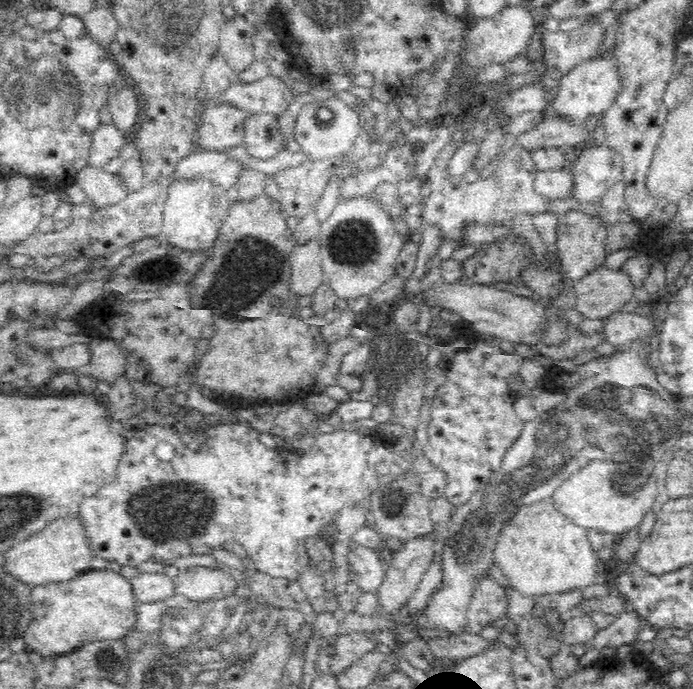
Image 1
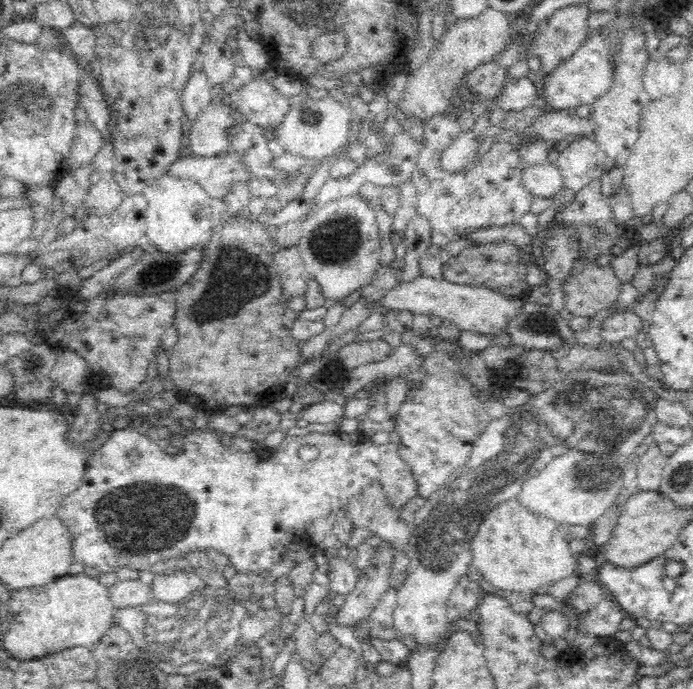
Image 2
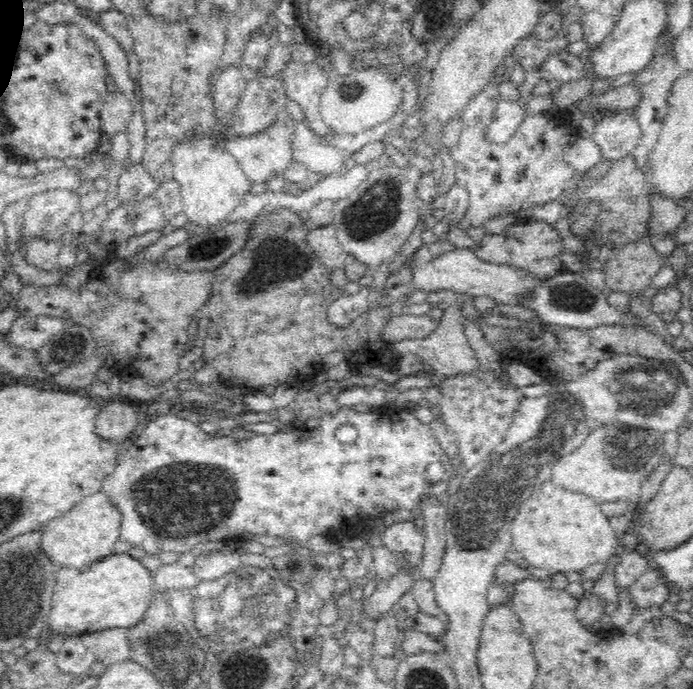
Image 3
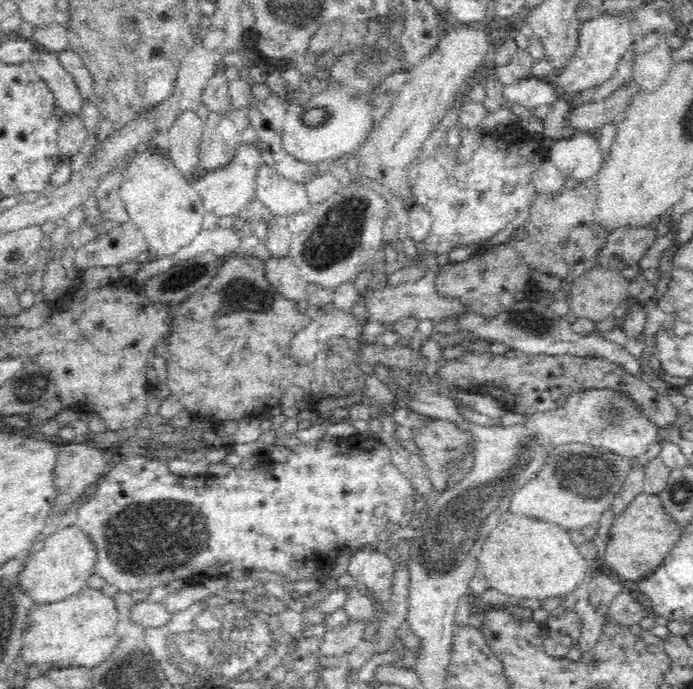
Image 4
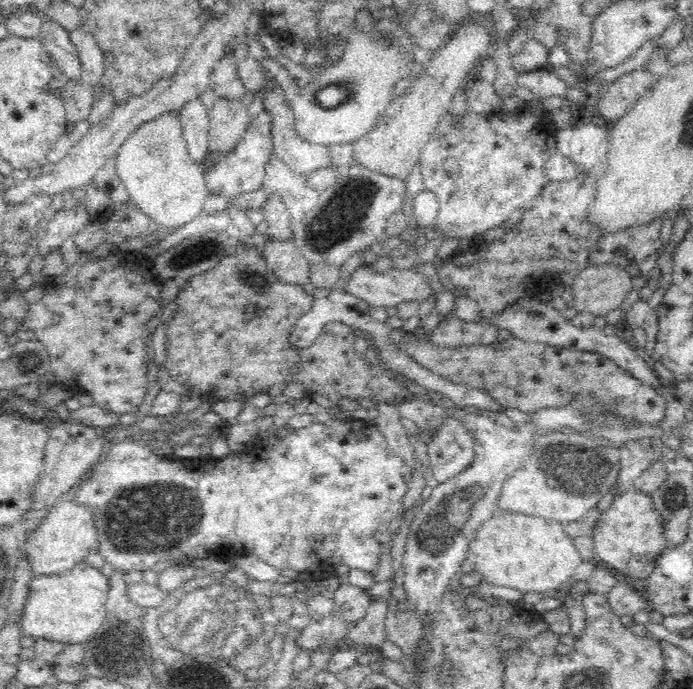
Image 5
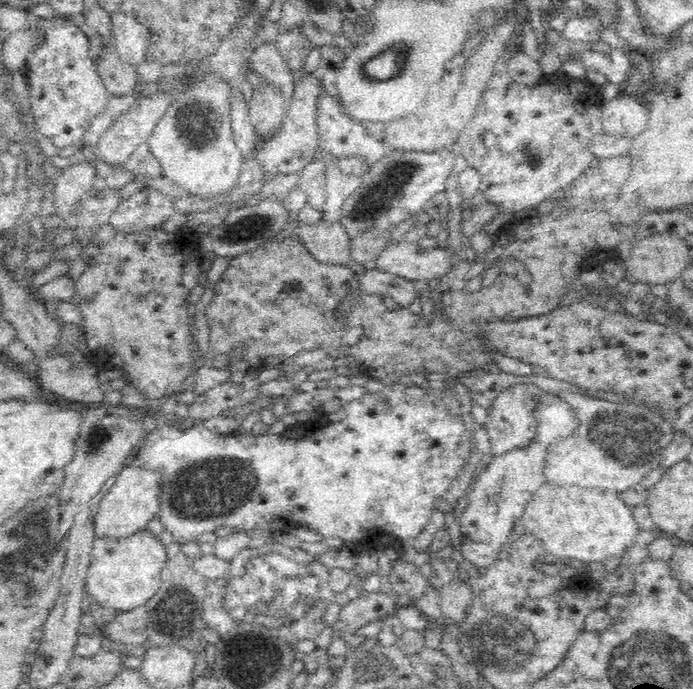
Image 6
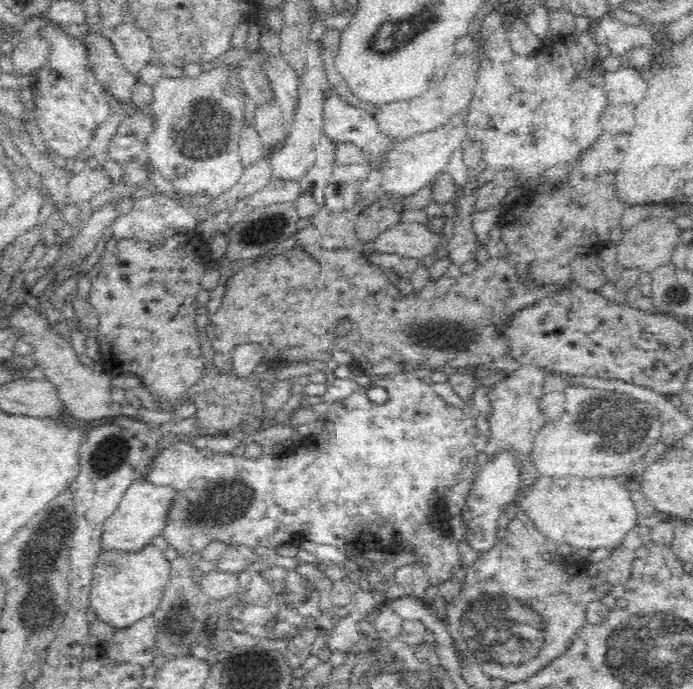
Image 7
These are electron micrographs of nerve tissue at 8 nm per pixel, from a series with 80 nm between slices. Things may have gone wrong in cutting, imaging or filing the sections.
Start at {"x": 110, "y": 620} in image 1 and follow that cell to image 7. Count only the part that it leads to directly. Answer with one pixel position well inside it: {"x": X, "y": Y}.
{"x": 134, "y": 592}

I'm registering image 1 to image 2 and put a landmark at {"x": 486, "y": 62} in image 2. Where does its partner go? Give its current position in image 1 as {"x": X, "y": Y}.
{"x": 505, "y": 61}

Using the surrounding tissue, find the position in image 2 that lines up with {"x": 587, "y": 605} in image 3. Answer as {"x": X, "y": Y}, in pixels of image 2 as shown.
{"x": 547, "y": 627}

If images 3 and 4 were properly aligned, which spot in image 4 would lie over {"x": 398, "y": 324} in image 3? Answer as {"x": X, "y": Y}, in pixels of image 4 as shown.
{"x": 361, "y": 357}

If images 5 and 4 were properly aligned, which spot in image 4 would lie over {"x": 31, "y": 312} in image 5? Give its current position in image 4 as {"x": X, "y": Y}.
{"x": 31, "y": 335}

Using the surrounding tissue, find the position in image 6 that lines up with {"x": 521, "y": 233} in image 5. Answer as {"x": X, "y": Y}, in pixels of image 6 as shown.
{"x": 562, "y": 213}

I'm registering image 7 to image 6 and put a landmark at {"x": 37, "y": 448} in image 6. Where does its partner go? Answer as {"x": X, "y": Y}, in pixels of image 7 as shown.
{"x": 51, "y": 461}

